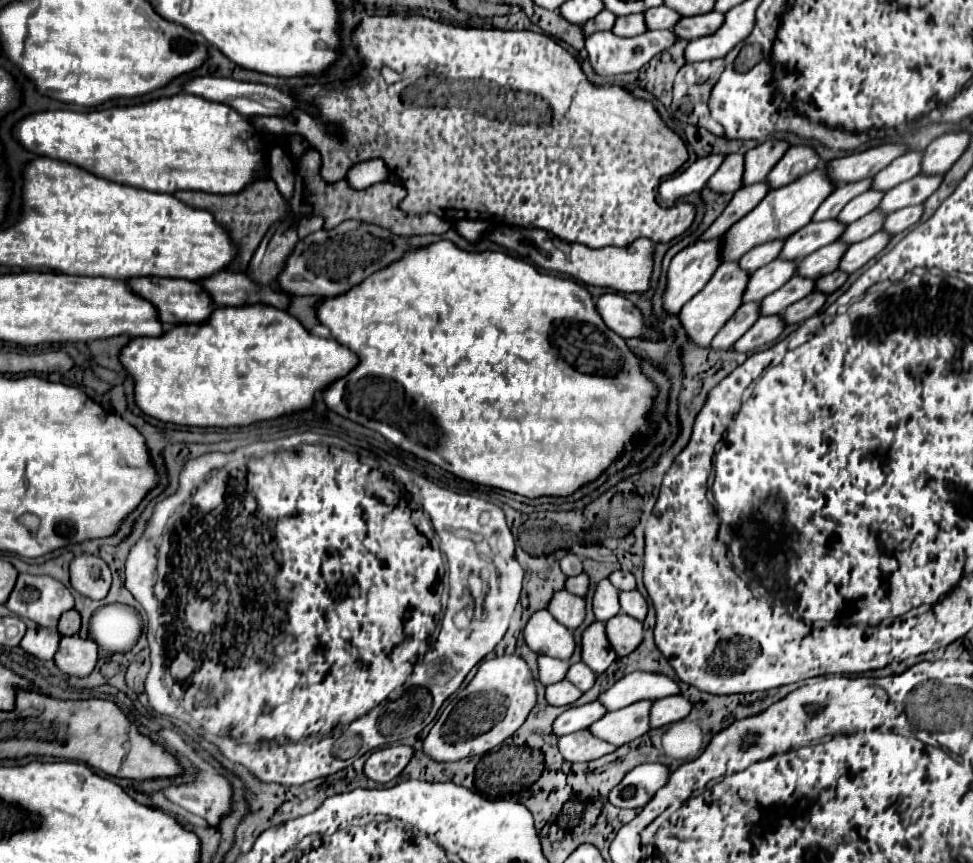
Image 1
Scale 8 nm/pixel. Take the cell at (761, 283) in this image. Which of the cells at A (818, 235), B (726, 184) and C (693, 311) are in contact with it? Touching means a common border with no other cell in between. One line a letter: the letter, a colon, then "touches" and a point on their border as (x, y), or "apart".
A: touches (787, 259)
B: apart
C: touches (746, 288)

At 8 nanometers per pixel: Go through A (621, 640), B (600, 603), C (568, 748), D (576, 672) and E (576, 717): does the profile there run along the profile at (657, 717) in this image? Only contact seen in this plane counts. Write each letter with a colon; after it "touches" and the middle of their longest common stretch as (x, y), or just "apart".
A: apart
B: apart
C: apart
D: apart
E: apart

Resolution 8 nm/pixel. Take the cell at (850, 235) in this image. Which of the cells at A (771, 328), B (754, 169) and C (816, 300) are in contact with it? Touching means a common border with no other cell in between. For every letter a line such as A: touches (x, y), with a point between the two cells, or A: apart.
A: apart
B: apart
C: apart

